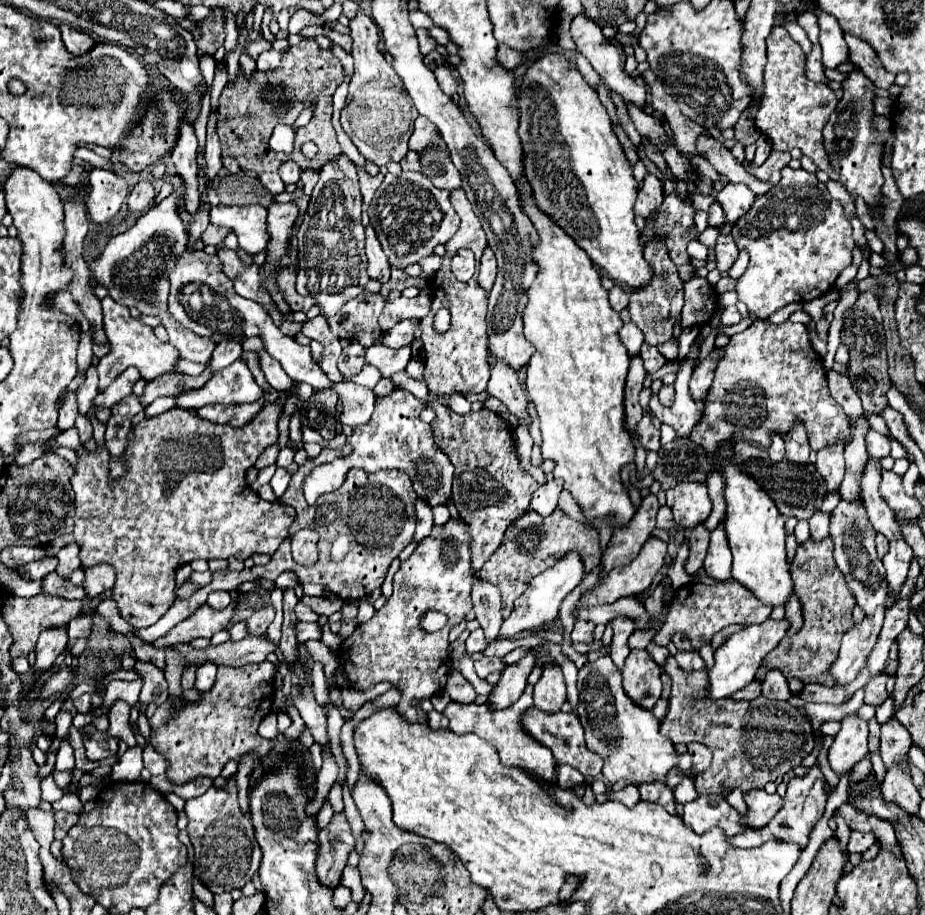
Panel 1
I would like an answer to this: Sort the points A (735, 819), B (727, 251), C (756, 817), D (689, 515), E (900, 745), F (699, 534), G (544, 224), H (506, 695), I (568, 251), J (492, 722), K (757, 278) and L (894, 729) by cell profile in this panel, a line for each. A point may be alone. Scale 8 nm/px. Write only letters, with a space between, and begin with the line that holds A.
A
B
C
D
E L
F
G I
H
J
K

